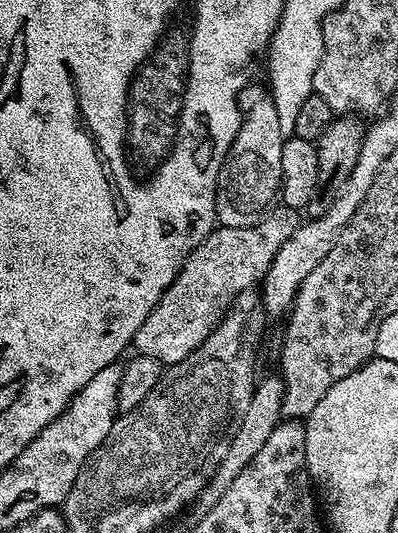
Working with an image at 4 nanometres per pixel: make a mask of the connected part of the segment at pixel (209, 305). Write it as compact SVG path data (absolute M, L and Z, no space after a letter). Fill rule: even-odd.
M278 207L260 224L252 227L214 228L191 251L184 267L180 267L176 279L168 287L168 291L164 291L160 303L156 303L156 307L152 307L148 319L144 319L144 323L140 323L140 331L136 331L132 342L133 348L141 356L156 359L164 367L180 363L180 359L188 359L192 355L192 351L196 351L196 347L200 347L212 335L212 331L218 326L218 320L224 316L227 309L237 302L234 300L245 289L250 289L253 285L255 288L262 281L272 259L276 259L276 251L280 251L280 247L288 240L288 235L292 235L292 231L296 231L299 224L299 210Z

